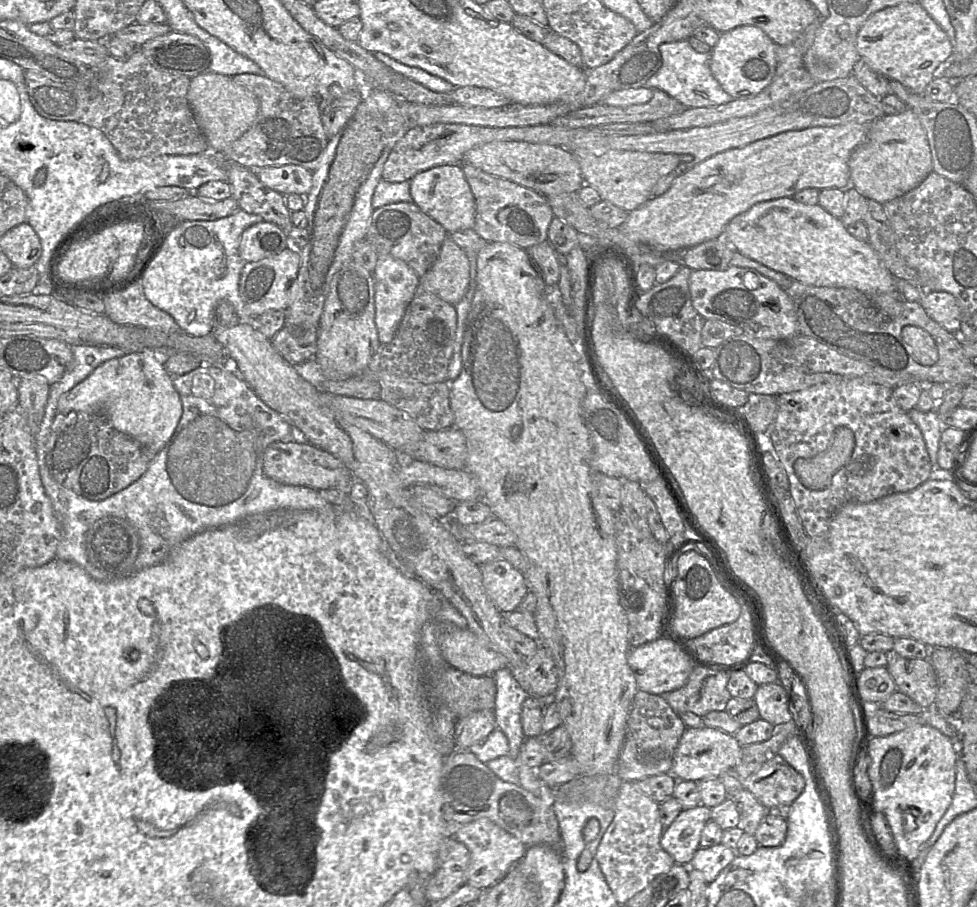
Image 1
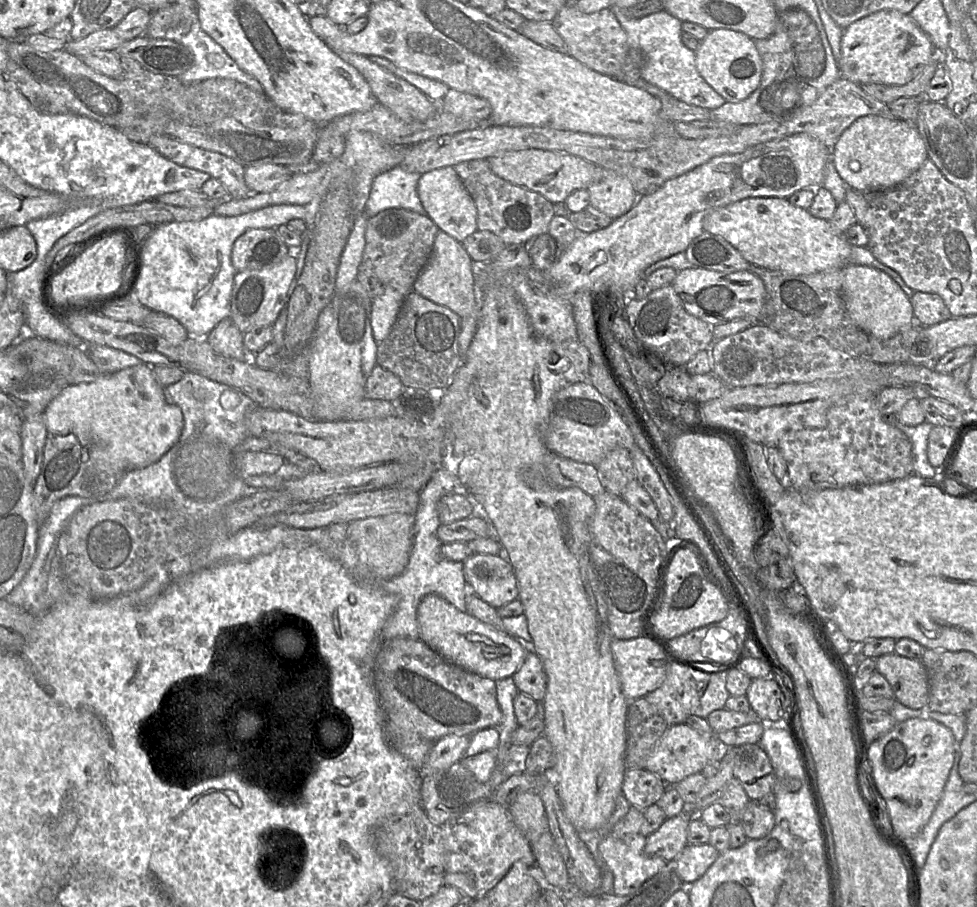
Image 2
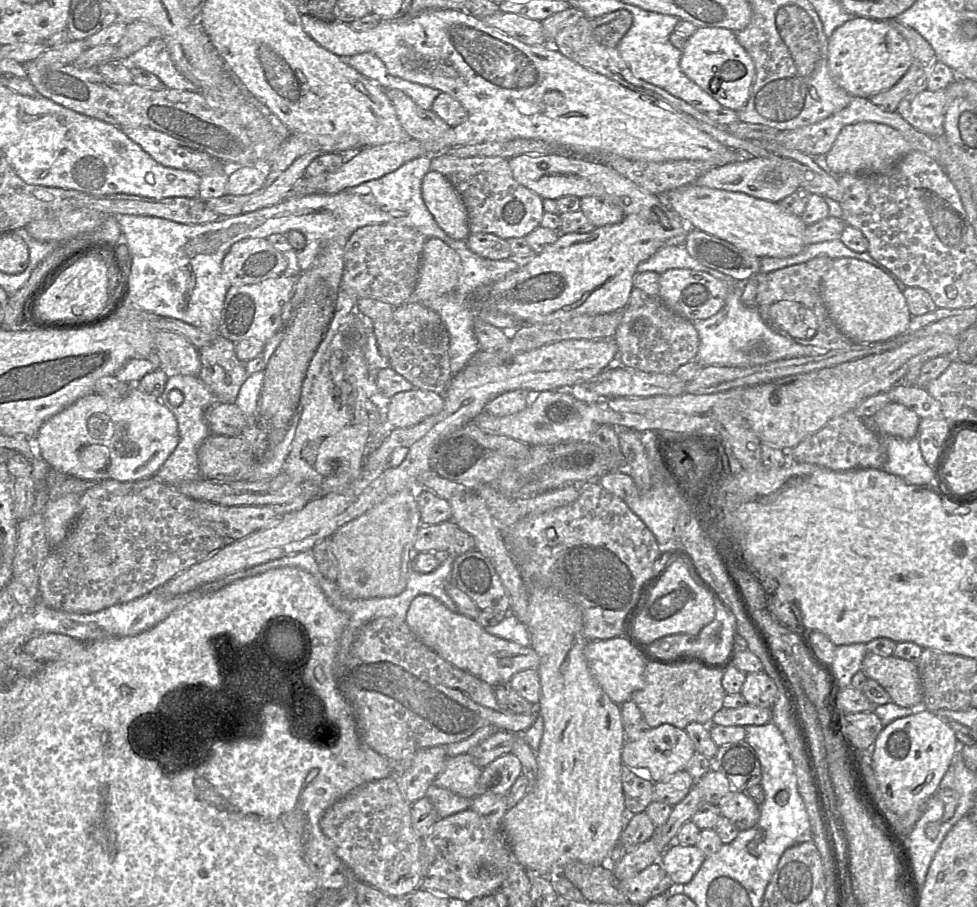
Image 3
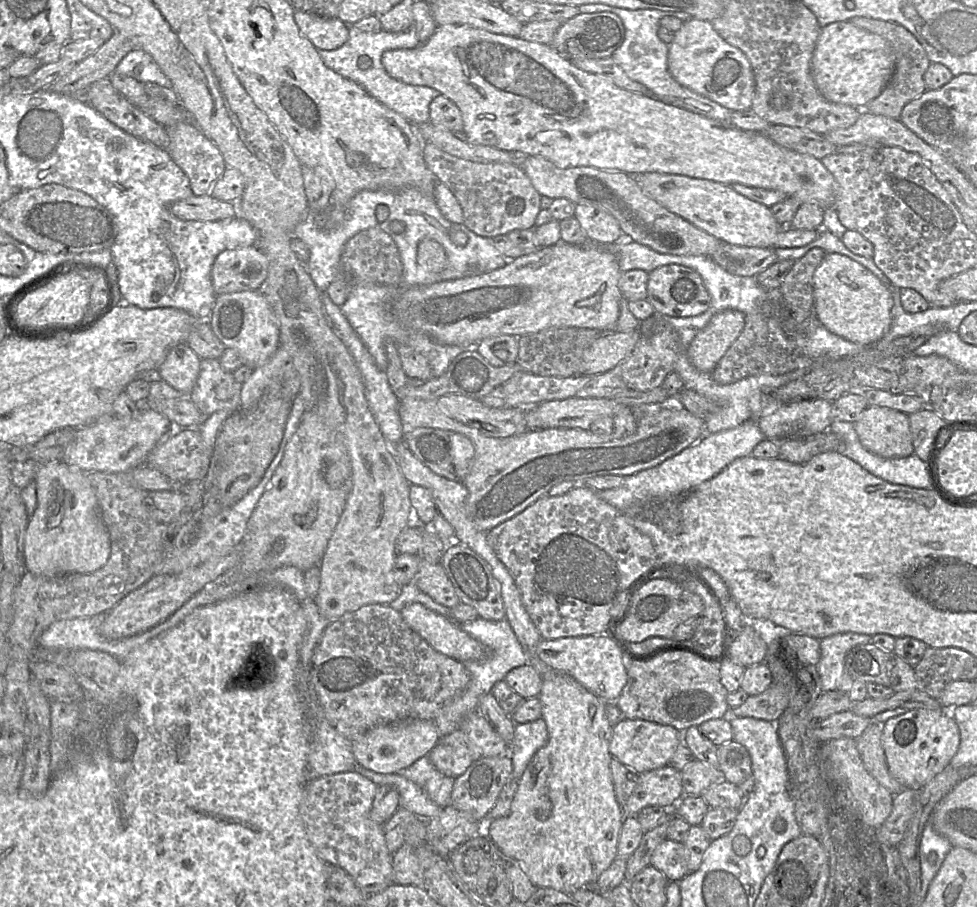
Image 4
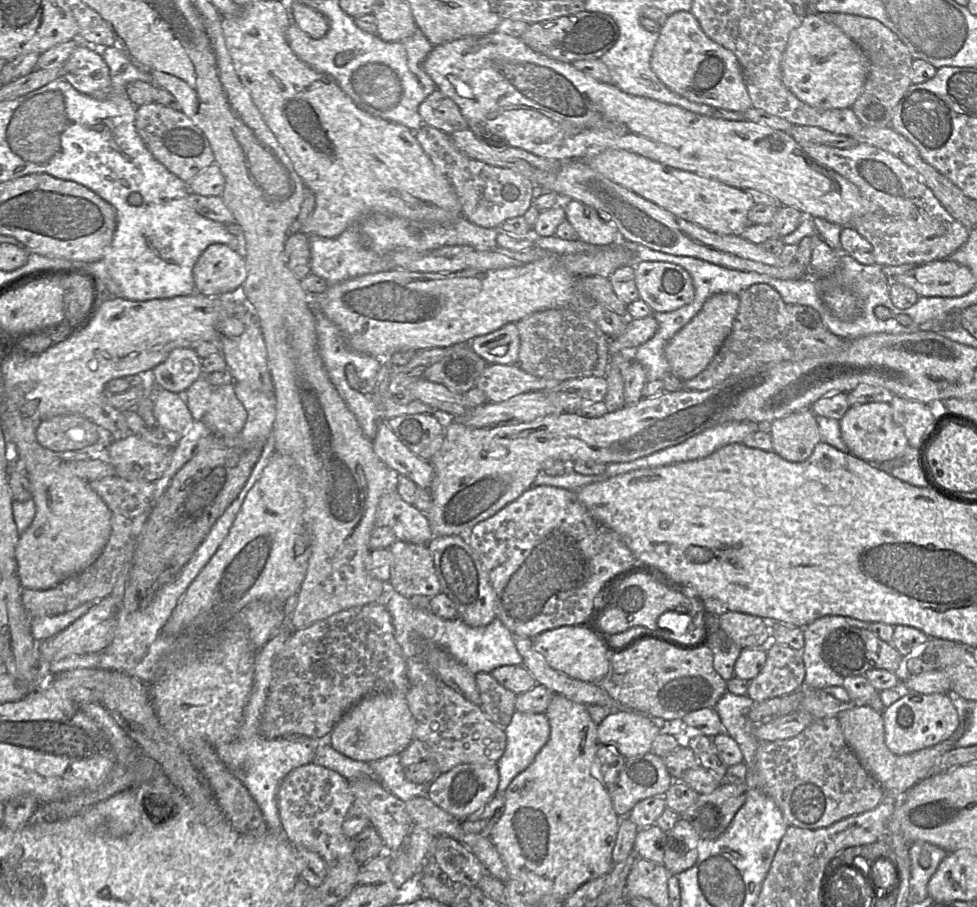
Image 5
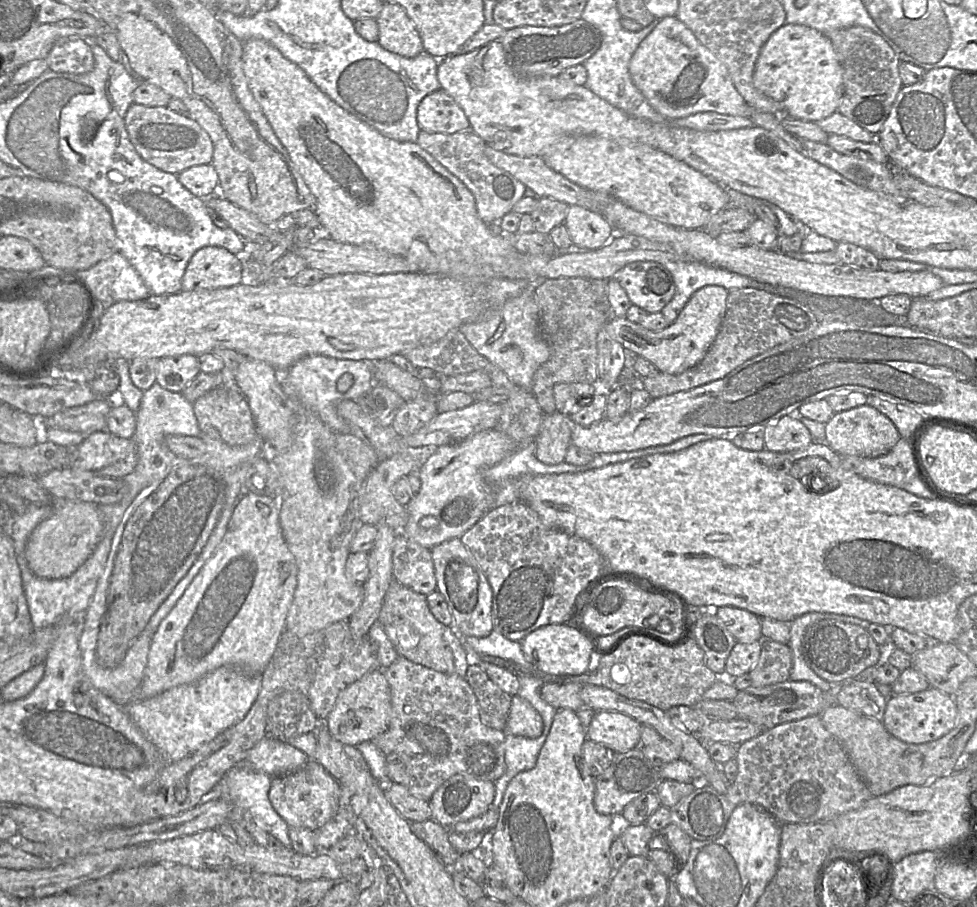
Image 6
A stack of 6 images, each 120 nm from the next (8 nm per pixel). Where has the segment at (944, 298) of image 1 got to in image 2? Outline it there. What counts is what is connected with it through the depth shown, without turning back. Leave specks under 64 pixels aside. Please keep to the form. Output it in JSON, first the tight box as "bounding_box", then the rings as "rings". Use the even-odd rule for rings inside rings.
{"bounding_box":[910,291,952,326],"rings":[[[915,291],[910,298],[916,322],[931,326],[952,318],[943,299],[935,293]]]}

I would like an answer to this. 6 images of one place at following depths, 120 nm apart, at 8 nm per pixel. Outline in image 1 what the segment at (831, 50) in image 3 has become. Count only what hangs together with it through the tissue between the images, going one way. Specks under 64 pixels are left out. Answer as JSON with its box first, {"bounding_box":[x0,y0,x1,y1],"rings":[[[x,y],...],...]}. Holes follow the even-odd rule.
{"bounding_box":[857,3,953,94],"rings":[[[901,3],[871,14],[858,31],[857,50],[860,59],[876,72],[900,82],[915,94],[924,94],[928,84],[951,60],[953,45],[920,3]]]}

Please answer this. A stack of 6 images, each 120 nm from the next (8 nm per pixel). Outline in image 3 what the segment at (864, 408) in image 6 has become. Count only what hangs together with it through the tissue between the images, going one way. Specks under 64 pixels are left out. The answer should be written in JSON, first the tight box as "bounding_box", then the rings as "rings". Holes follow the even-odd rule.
{"bounding_box":[873,402,920,439],"rings":[[[890,402],[873,417],[878,434],[911,439],[918,434],[920,417],[906,406]]]}

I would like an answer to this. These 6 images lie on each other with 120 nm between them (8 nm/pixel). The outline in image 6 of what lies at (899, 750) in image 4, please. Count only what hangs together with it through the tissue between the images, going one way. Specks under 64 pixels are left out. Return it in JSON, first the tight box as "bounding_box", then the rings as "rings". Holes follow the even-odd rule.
{"bounding_box":[883,689,958,744],"rings":[[[928,689],[911,694],[893,695],[887,699],[883,724],[895,738],[909,744],[923,744],[941,738],[950,732],[958,719],[953,696],[940,690]]]}

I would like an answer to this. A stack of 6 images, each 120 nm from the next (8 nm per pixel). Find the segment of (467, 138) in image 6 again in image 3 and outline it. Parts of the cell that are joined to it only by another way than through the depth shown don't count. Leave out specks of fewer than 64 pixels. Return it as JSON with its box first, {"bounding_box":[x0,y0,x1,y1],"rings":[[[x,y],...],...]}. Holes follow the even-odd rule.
{"bounding_box":[430,153,544,240],"rings":[[[439,153],[432,156],[430,168],[443,174],[460,195],[468,212],[468,226],[471,233],[490,233],[509,240],[525,237],[540,226],[544,214],[543,199],[514,179],[508,159],[480,156],[461,158],[448,153]]]}

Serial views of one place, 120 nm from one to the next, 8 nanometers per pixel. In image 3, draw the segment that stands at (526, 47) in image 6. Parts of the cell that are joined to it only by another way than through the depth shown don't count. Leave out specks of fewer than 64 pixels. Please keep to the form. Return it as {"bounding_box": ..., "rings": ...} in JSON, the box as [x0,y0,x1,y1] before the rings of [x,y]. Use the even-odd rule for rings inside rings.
{"bounding_box":[590,10,633,47],"rings":[[[617,10],[590,19],[590,31],[596,42],[606,47],[617,47],[633,22],[627,10]]]}

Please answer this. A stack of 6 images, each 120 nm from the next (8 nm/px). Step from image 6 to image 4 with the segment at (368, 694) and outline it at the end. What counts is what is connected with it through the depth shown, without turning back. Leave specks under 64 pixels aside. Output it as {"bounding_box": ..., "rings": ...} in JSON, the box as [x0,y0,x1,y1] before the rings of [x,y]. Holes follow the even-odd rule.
{"bounding_box":[352,719,440,774],"rings":[[[410,719],[381,724],[352,741],[357,765],[380,774],[398,774],[418,759],[425,757],[436,746],[440,733],[432,721]]]}

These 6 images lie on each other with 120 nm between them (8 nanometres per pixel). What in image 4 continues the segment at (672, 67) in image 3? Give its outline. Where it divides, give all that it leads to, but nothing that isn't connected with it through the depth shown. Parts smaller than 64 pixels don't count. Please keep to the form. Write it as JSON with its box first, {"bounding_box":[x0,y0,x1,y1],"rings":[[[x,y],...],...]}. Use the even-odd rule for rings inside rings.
{"bounding_box":[599,8,732,122],"rings":[[[610,8],[599,12],[616,14],[624,25],[625,36],[623,43],[611,57],[631,80],[646,86],[654,97],[664,103],[686,109],[707,118],[728,122],[732,110],[680,85],[669,73],[667,64],[669,47],[659,39],[657,34],[660,20],[665,16],[671,16],[684,22],[690,18],[688,14],[655,9],[630,10],[625,8]]]}

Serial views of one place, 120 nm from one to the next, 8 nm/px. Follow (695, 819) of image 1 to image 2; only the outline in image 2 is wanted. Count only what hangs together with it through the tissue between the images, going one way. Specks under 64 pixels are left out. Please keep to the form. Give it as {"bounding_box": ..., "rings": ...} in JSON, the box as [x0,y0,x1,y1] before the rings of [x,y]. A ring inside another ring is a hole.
{"bounding_box":[644,812,694,863],"rings":[[[684,812],[667,819],[661,827],[647,836],[644,854],[647,857],[659,857],[673,863],[682,850],[688,845],[687,828],[694,812]]]}

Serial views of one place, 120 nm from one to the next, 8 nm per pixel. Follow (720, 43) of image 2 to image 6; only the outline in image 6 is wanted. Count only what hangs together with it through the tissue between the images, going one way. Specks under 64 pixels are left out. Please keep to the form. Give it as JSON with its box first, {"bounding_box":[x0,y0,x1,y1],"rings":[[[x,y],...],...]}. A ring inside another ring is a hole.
{"bounding_box":[629,16,752,121],"rings":[[[676,16],[660,19],[655,29],[639,44],[629,63],[629,74],[648,104],[667,121],[698,112],[716,112],[747,118],[752,114],[752,107],[736,90],[725,66]]]}

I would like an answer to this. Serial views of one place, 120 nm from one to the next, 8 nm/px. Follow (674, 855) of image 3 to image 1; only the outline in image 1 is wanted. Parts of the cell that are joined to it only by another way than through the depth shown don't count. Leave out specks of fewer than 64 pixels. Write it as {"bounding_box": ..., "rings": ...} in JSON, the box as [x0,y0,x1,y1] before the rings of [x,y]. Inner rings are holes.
{"bounding_box":[688,844,737,884],"rings":[[[718,844],[709,848],[699,848],[688,864],[688,868],[701,871],[707,884],[713,882],[720,872],[737,856],[736,850]]]}

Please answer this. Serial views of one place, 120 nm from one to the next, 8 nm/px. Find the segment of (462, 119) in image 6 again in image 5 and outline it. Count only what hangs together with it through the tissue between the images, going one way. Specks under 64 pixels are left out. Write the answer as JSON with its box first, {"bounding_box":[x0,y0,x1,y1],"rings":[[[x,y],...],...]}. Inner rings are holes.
{"bounding_box":[419,90,468,135],"rings":[[[439,90],[434,91],[419,106],[424,125],[436,128],[448,135],[468,128],[459,107]]]}

